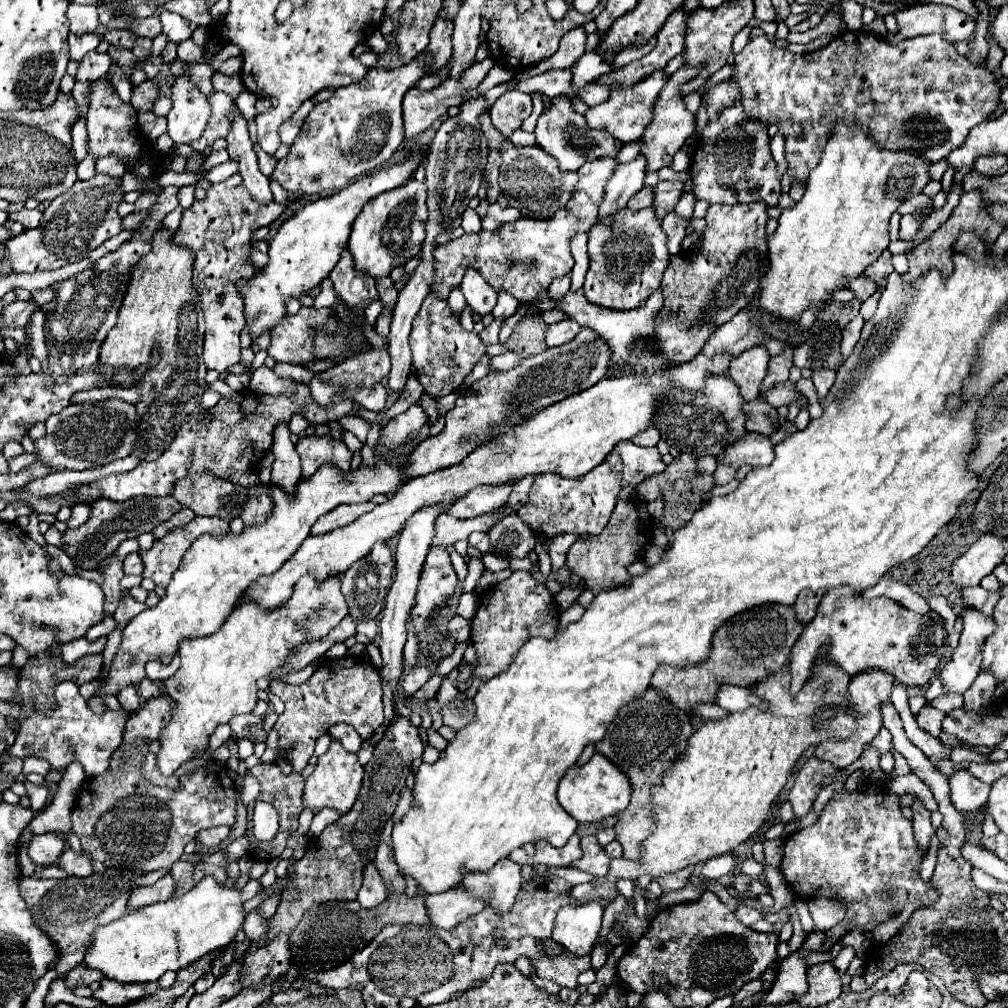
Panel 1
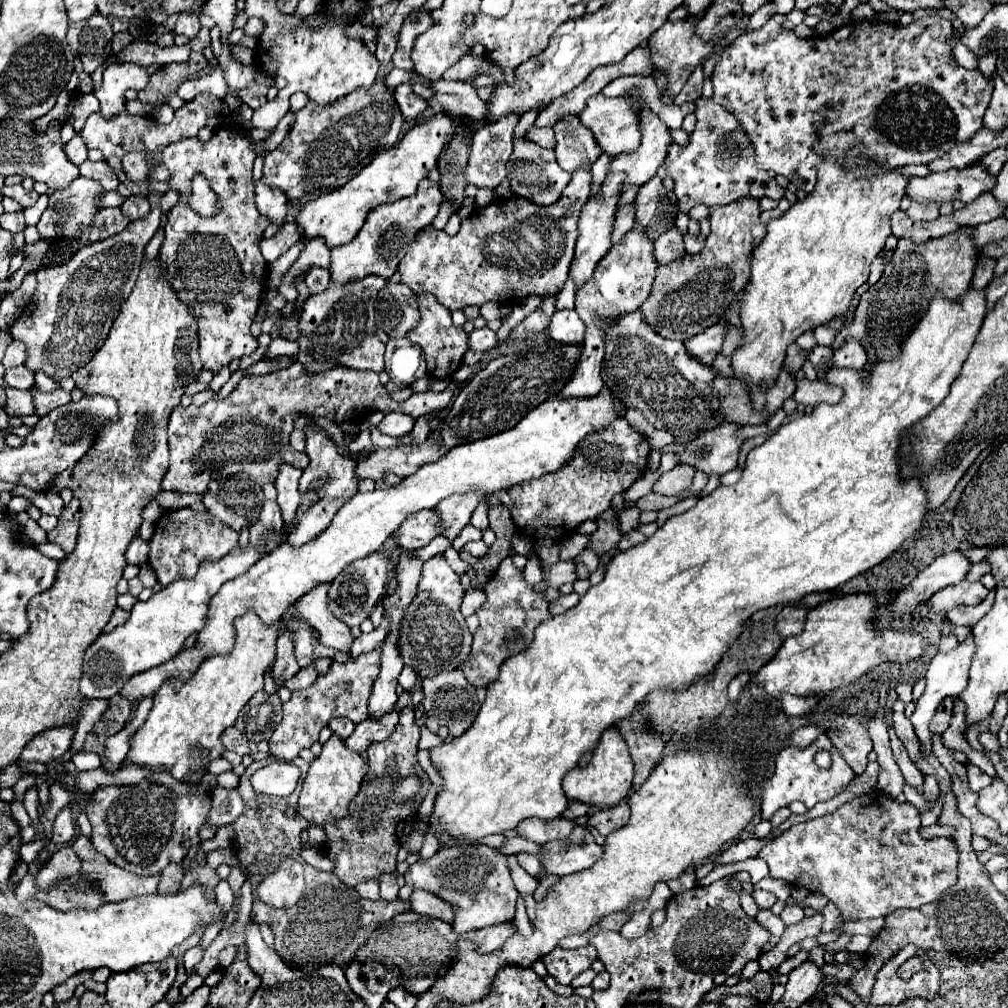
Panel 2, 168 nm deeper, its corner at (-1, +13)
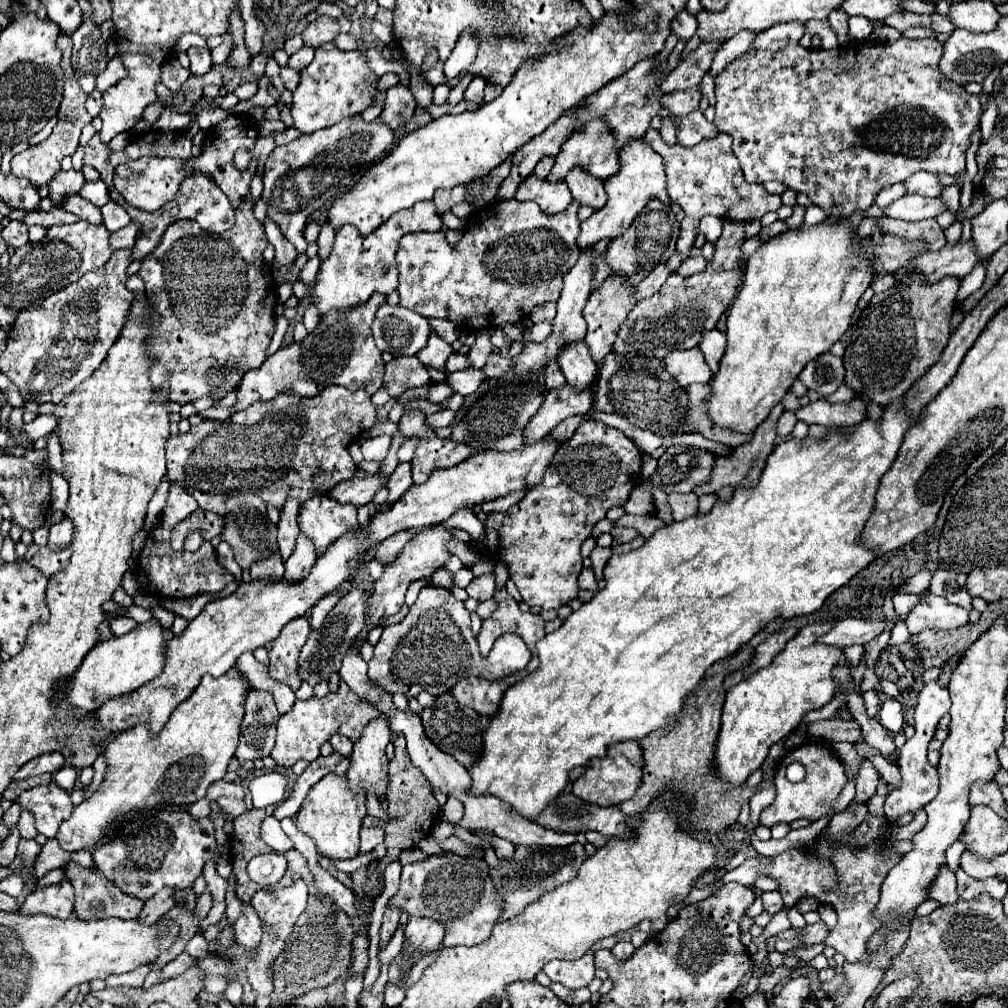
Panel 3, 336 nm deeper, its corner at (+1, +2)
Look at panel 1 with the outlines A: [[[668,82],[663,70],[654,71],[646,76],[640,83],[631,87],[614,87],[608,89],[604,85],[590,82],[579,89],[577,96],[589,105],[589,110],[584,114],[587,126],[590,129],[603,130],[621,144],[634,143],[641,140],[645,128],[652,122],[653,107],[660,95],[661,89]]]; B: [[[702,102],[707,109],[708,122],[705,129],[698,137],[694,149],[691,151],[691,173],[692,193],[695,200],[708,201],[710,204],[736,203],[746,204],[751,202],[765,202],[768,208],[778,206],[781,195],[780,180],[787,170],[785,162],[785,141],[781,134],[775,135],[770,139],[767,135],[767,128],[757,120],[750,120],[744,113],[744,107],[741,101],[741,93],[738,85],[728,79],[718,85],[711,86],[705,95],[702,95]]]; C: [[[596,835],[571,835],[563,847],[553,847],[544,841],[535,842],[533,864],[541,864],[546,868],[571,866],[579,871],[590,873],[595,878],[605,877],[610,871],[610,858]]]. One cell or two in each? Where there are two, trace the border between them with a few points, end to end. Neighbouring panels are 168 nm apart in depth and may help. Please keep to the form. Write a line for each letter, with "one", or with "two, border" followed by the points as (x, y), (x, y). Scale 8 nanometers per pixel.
A: two, border (610, 89), (607, 99), (589, 107)
B: two, border (770, 139), (769, 149), (775, 161), (775, 173), (780, 179)
C: two, border (580, 838), (579, 846), (582, 855), (569, 865)

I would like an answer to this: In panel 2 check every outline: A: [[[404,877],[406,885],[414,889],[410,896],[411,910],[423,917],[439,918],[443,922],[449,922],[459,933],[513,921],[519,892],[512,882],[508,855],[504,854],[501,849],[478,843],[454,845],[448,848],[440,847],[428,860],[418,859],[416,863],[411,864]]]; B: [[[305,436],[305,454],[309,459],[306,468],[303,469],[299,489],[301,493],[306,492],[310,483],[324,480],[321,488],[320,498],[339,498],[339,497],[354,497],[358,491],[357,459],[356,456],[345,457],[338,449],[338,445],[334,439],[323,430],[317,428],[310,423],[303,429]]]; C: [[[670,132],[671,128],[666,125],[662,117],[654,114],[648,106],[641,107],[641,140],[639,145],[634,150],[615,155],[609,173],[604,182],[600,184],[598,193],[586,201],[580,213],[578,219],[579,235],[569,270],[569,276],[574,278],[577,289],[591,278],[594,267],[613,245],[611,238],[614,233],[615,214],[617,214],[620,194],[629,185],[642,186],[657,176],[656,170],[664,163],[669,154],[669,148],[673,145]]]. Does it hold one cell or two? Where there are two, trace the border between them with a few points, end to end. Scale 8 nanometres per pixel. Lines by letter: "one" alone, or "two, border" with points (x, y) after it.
A: two, border (414, 889), (425, 889), (445, 899), (454, 912), (451, 923)
B: one
C: two, border (609, 172), (622, 172), (624, 174), (622, 184), (624, 188)

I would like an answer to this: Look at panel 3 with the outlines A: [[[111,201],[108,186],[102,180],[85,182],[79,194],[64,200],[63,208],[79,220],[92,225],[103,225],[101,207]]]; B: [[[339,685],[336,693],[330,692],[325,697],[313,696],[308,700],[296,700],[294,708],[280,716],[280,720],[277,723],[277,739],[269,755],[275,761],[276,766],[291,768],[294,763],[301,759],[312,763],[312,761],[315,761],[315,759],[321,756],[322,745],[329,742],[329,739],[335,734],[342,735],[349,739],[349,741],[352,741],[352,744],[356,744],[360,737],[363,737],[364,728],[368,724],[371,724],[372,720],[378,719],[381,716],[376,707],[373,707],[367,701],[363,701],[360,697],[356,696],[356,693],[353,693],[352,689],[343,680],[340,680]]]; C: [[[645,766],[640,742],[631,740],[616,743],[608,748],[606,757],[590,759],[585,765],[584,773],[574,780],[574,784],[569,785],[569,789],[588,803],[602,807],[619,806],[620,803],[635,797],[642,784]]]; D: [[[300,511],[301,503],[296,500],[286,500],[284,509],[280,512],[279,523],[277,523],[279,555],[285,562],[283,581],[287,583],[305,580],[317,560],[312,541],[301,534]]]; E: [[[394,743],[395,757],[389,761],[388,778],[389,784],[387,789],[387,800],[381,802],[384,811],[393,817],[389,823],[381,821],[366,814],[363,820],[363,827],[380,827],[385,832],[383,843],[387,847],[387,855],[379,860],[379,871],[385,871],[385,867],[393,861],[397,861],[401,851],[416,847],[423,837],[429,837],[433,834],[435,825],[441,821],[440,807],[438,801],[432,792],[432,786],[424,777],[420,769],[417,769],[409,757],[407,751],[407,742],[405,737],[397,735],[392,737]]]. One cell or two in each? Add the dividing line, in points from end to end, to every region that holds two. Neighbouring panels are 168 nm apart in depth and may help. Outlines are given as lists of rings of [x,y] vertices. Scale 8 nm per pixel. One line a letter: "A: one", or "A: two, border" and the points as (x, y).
A: two, border (78, 194), (89, 202), (100, 208)
B: one
C: one
D: two, border (301, 534), (297, 537), (295, 549), (285, 562)
E: one

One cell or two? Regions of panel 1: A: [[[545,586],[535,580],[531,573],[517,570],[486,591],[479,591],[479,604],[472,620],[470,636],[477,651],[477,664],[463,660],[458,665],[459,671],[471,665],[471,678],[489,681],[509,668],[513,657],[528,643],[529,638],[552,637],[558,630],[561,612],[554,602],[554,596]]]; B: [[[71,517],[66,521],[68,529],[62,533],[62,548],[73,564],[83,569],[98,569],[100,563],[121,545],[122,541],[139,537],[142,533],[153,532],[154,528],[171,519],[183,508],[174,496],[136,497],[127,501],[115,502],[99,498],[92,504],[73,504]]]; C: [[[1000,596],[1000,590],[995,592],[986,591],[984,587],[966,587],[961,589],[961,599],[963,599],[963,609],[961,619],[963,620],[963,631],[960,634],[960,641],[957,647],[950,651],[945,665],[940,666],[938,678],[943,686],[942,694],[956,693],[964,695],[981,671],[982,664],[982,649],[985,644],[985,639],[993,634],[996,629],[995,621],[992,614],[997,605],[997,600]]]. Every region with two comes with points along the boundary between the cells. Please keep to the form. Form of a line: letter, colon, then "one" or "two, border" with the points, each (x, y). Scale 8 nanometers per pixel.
A: one
B: two, border (90, 504), (90, 511), (86, 520), (79, 526), (68, 528)
C: two, border (963, 609), (971, 607), (987, 616), (991, 616)

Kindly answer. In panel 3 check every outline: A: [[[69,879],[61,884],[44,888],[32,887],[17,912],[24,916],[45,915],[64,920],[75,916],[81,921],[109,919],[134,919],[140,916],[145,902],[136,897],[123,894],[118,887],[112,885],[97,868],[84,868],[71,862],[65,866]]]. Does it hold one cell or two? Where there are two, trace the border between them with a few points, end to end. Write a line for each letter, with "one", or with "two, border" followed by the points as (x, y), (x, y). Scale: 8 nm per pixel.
A: two, border (69, 879), (74, 897), (72, 903), (73, 915)

